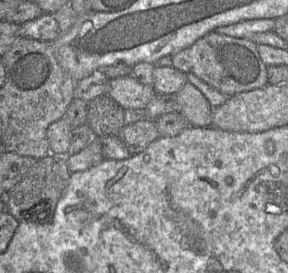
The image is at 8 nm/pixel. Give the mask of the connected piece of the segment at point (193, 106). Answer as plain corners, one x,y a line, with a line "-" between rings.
186,82
176,97
178,112
186,118
190,126
206,127
211,125
213,107
195,86

